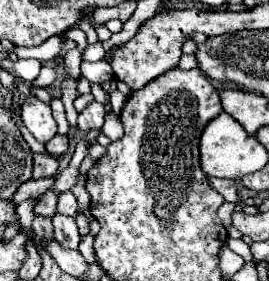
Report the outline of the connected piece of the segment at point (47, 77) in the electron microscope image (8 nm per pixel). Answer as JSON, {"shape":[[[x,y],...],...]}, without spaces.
{"shape":[[[43,66],[38,77],[32,82],[32,88],[42,88],[51,85],[56,79],[56,70]]]}

